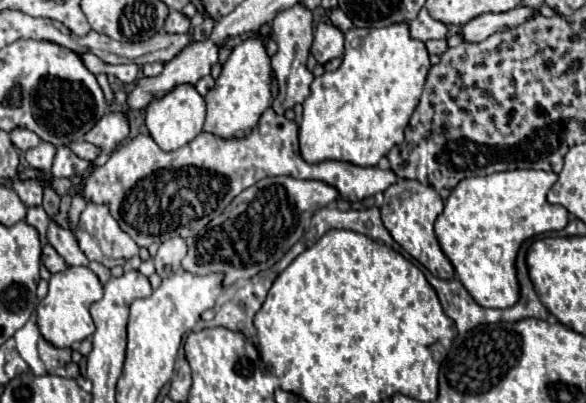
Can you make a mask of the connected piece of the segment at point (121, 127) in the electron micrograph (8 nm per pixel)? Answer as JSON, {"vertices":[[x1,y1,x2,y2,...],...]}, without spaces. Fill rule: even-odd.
{"vertices":[[106,114,92,130,84,136,86,142,92,142,102,148,102,152,92,163,94,167,102,166,108,161,110,152,118,142,122,142,128,136,128,122,124,114]]}

